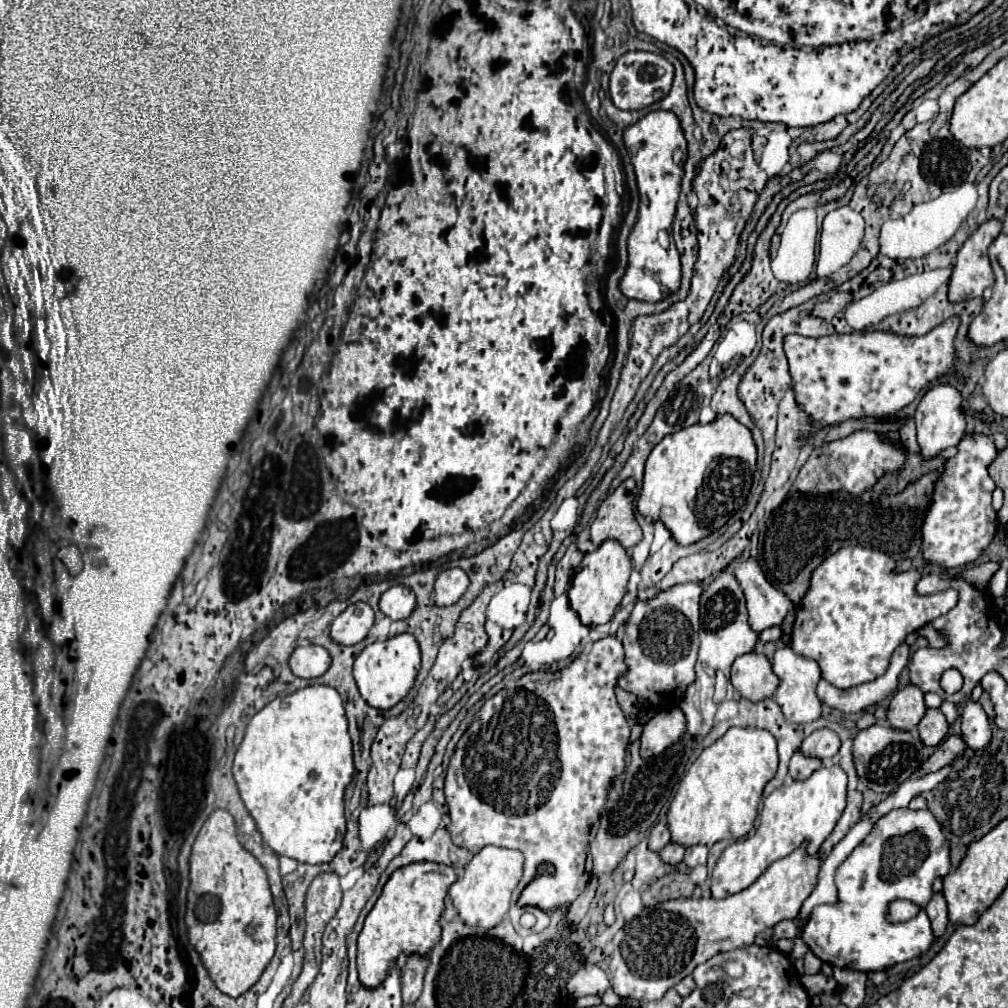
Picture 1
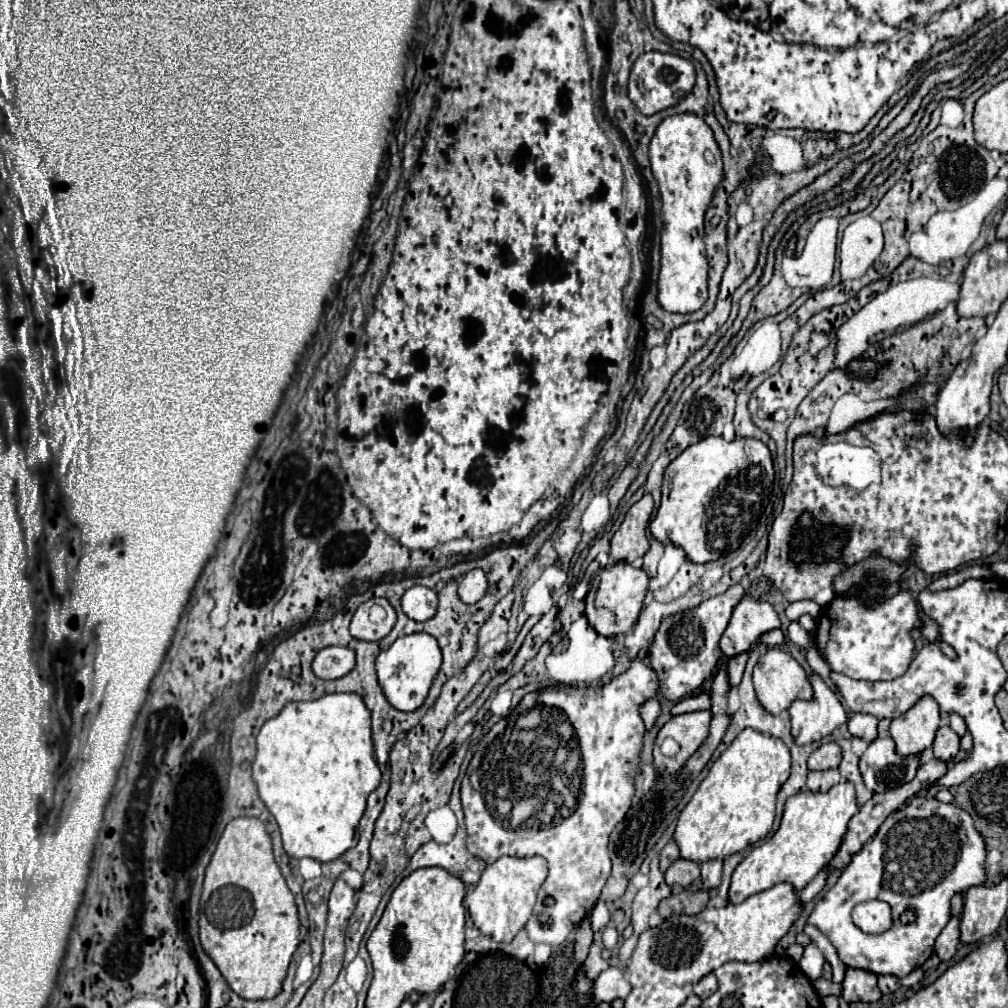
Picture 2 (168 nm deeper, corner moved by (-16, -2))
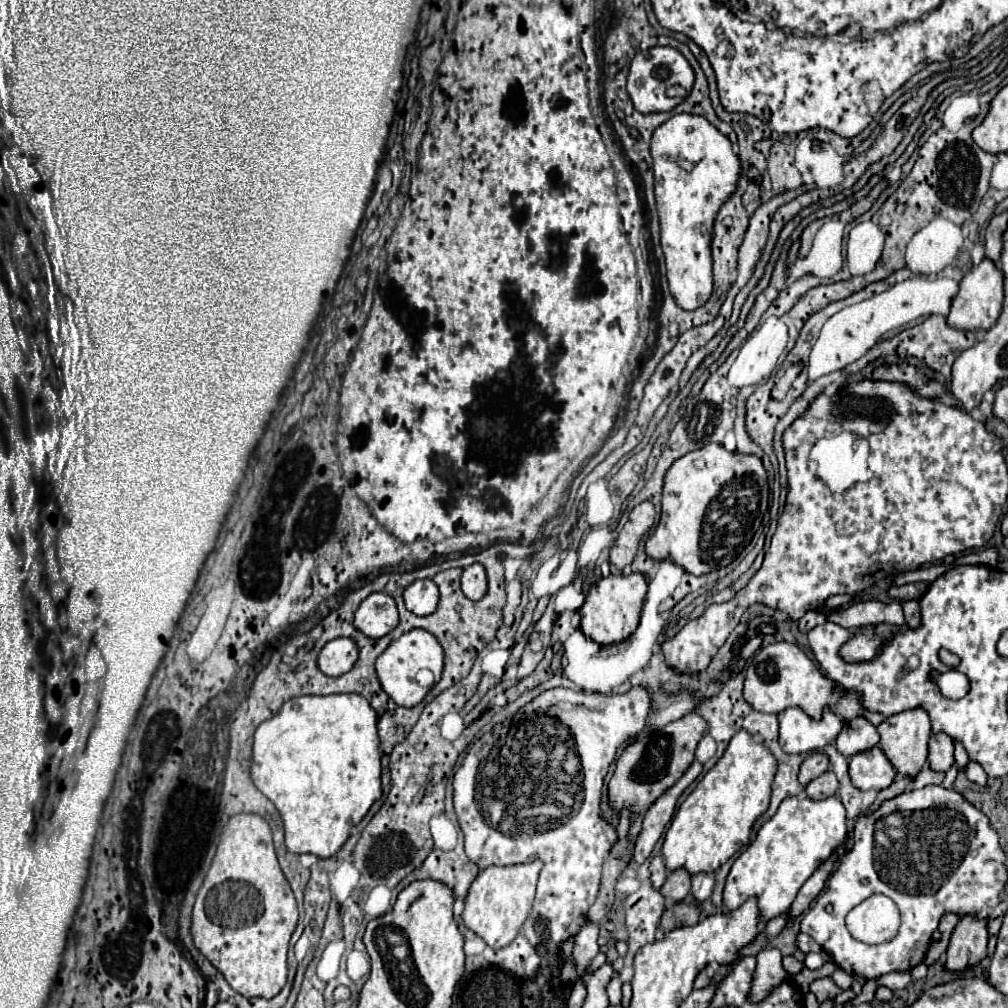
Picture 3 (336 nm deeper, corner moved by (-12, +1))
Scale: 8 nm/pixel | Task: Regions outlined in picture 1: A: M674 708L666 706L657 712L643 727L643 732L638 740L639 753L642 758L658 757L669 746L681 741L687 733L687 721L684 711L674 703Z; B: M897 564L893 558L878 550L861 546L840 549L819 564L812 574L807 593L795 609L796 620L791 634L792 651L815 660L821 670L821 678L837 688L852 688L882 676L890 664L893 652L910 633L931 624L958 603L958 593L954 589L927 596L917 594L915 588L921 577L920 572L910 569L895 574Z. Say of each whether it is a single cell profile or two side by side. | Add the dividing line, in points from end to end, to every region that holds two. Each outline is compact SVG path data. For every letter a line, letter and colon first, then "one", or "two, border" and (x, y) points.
A: one
B: one

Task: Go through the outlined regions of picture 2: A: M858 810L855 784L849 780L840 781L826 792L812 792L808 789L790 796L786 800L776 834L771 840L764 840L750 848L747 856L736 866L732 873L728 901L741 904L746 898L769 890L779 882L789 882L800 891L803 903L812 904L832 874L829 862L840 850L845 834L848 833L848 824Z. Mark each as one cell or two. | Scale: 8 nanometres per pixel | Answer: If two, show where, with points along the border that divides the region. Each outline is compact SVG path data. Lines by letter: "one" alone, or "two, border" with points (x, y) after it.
A: two, border (828, 865), (825, 864), (801, 891)

